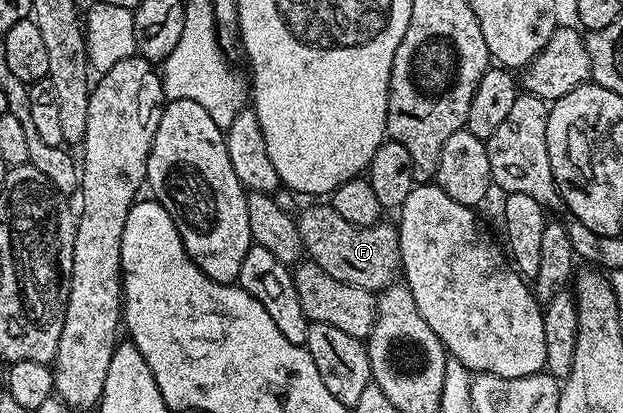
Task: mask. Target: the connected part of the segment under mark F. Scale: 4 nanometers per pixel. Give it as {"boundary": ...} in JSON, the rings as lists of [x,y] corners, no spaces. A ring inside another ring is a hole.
{"boundary":[[[315,202],[312,208],[307,208],[303,213],[300,211],[297,216],[303,251],[325,274],[333,274],[341,282],[349,286],[357,286],[369,290],[373,294],[378,293],[391,284],[396,283],[401,272],[401,261],[399,258],[399,230],[394,223],[380,222],[368,228],[353,226],[353,222],[345,222],[337,210],[333,210],[330,203]]]}

